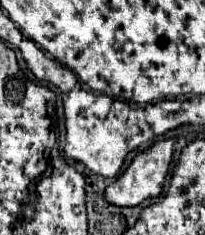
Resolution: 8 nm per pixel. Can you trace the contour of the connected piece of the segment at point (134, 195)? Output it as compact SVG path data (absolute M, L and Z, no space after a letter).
M162 140L162 142L156 142L150 150L140 152L140 154L130 162L130 166L116 178L116 182L112 182L110 186L106 186L104 198L106 198L110 204L116 204L116 206L138 206L138 204L142 204L142 202L148 200L148 198L160 196L162 186L164 186L164 178L166 178L166 174L168 174L168 170L170 170L174 144L176 144L176 140Z

